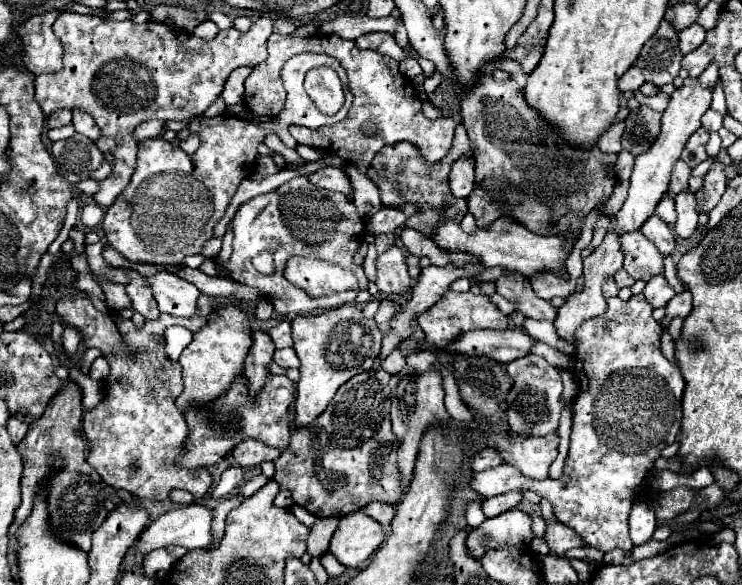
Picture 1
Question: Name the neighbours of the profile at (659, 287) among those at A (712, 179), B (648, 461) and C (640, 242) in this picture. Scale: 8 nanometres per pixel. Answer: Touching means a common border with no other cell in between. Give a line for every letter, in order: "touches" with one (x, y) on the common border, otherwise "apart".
A: apart
B: touches (647, 301)
C: touches (655, 276)

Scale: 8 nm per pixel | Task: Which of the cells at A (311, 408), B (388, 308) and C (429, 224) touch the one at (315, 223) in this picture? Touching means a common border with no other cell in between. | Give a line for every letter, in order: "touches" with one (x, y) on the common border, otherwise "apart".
A: touches (322, 310)
B: apart
C: apart

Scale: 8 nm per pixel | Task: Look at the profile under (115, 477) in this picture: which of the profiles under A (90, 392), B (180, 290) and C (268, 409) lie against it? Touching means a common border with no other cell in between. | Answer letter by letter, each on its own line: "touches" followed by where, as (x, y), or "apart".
A: touches (101, 399)
B: touches (171, 314)
C: touches (182, 448)

